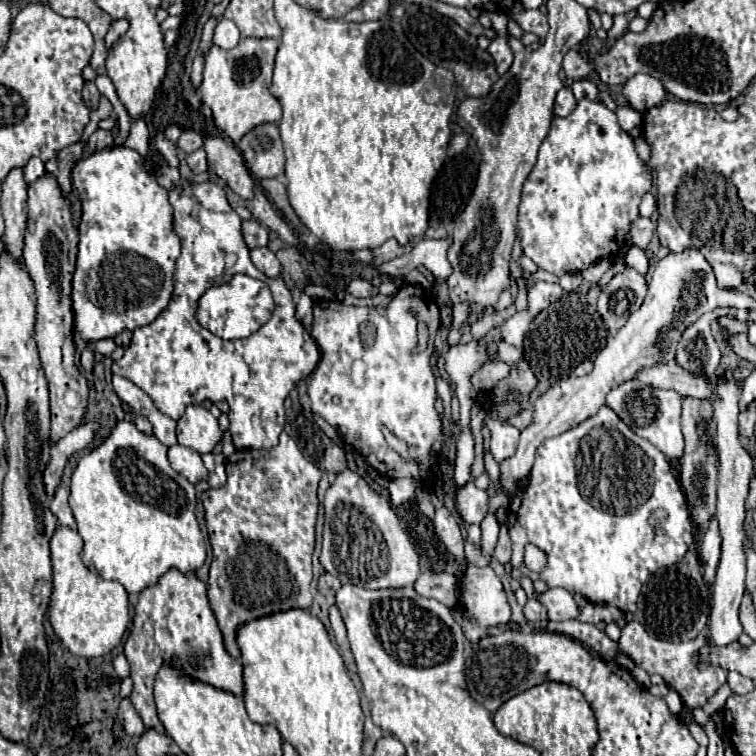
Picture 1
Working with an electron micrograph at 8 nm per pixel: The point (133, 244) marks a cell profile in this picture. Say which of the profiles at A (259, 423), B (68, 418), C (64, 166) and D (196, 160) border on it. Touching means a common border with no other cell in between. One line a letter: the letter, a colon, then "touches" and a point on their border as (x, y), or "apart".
A: touches (173, 265)
B: touches (72, 282)
C: touches (71, 171)
D: apart

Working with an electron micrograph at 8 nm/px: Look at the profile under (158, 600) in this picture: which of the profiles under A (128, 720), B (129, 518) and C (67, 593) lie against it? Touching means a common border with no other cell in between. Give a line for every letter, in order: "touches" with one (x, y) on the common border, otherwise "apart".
A: touches (137, 713)
B: touches (162, 576)
C: touches (130, 614)

